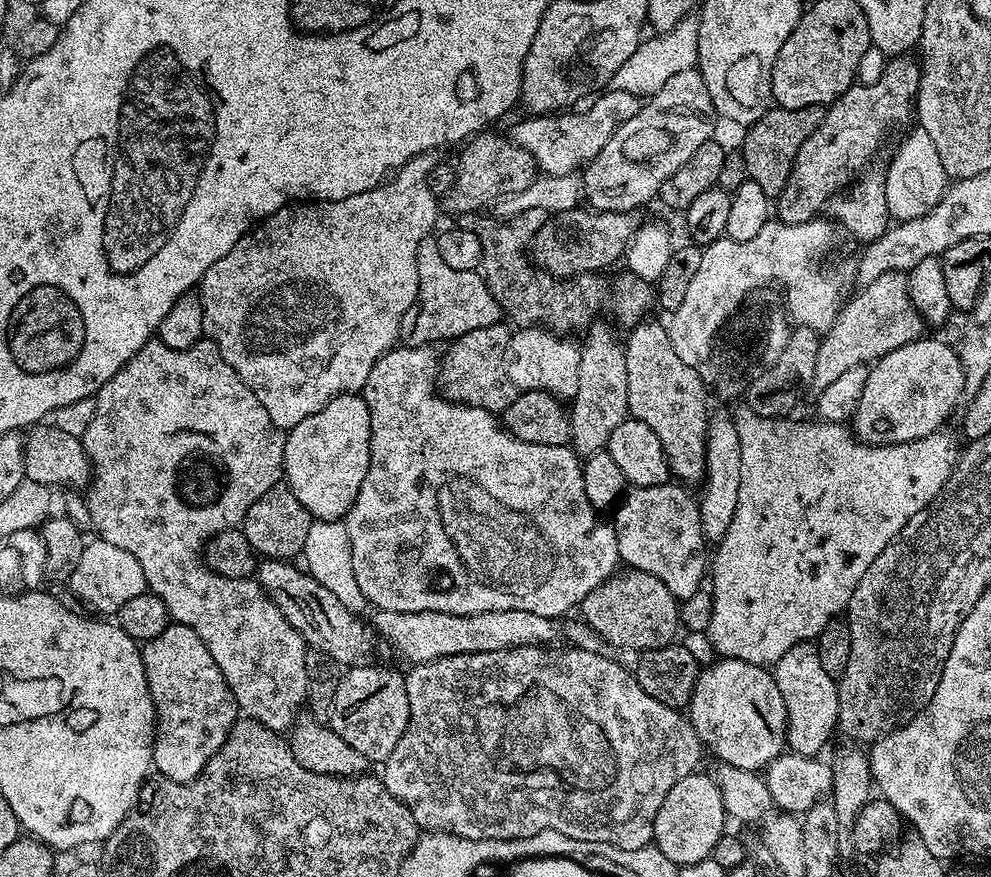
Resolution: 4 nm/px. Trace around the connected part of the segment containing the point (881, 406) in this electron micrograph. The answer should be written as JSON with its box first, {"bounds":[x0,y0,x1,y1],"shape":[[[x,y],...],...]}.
{"bounds":[852,336,964,444],"shape":[[[930,336],[912,340],[886,354],[868,371],[852,430],[866,444],[896,444],[925,438],[939,431],[964,391],[964,371],[955,347]]]}

